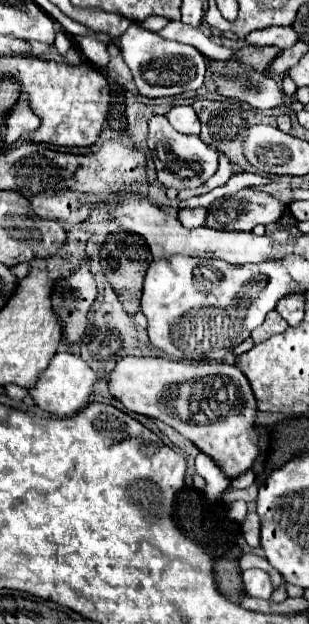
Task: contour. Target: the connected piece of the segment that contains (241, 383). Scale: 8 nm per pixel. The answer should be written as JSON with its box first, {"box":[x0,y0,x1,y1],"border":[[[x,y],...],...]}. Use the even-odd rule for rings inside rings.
{"box":[108,357,258,477],"border":[[[120,357],[116,367],[108,375],[108,391],[114,399],[118,399],[128,411],[158,419],[186,439],[190,439],[202,453],[212,457],[218,467],[230,477],[238,477],[240,473],[248,471],[258,457],[258,435],[254,431],[254,417],[256,417],[256,399],[250,391],[248,379],[238,371],[236,365],[228,363],[182,363],[164,357]]]}

